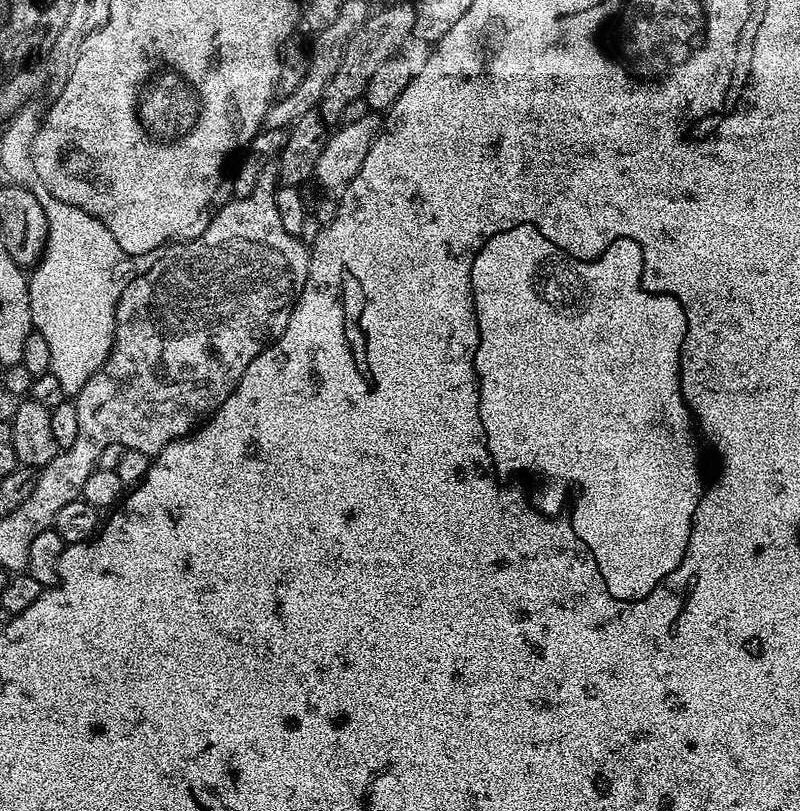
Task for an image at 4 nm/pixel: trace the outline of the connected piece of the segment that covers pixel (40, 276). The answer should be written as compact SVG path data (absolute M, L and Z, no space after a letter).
M68 208L66 214L68 221L64 224L64 232L49 231L47 249L31 273L28 288L35 331L40 332L50 345L51 375L60 379L62 391L75 394L108 361L116 335L116 303L121 303L124 290L130 283L133 261L120 249L101 220L95 220L89 212L83 212L80 208Z

